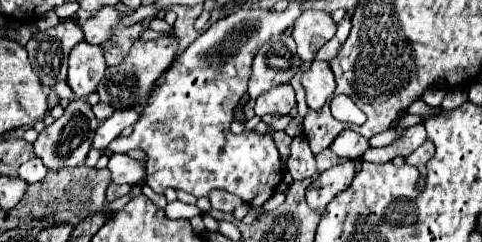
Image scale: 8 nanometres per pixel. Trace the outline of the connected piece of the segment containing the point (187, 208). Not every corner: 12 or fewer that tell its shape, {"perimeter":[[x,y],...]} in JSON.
{"perimeter":[[182,201],[166,205],[168,219],[188,219],[200,215],[196,205]]}

